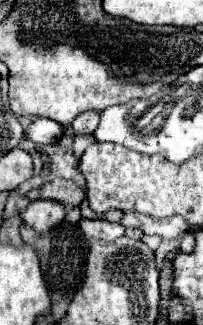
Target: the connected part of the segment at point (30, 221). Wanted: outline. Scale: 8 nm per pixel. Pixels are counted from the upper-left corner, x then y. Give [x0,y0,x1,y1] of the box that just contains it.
[20,198,66,234]

